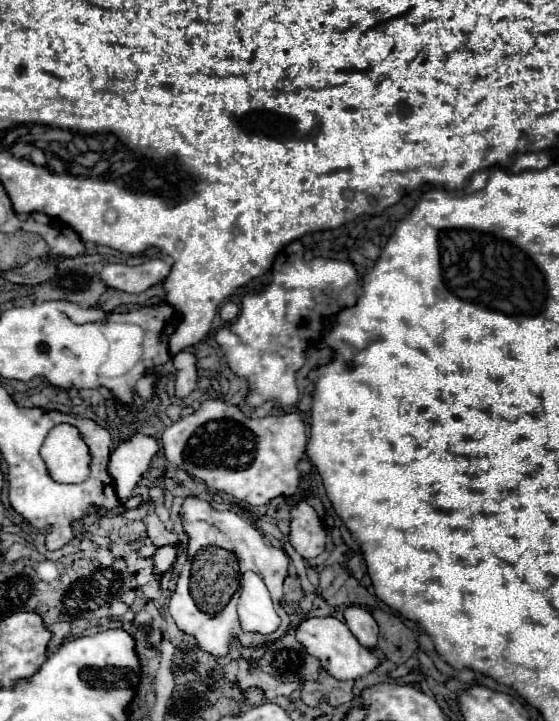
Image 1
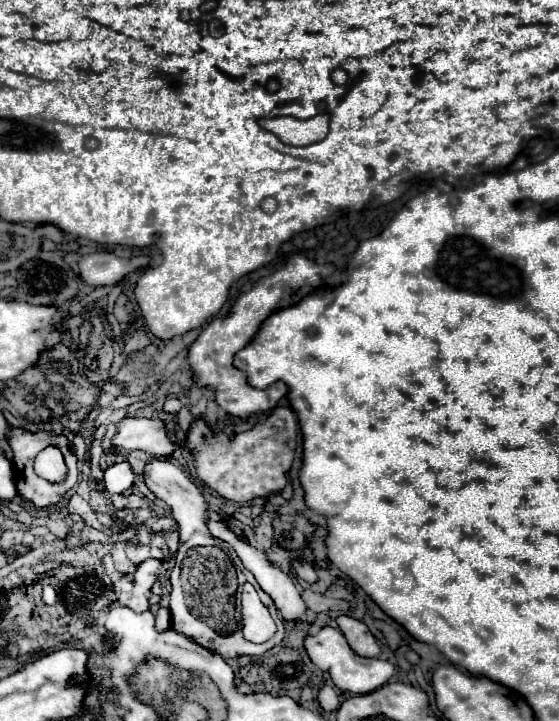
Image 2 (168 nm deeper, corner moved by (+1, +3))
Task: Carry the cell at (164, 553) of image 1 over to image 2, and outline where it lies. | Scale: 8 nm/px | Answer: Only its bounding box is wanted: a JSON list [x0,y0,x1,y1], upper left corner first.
[134,558,162,596]

